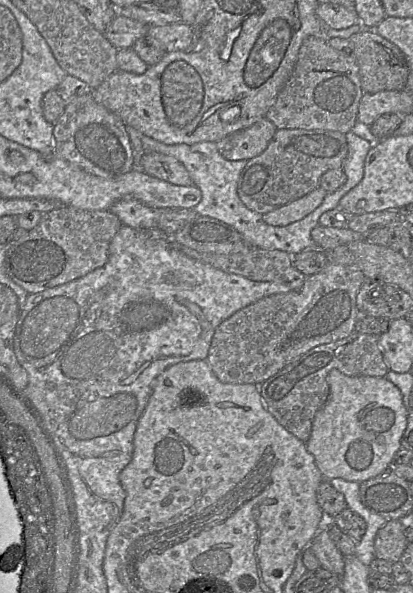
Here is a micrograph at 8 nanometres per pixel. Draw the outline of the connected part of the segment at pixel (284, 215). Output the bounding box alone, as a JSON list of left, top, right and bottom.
[262,187,327,226]

